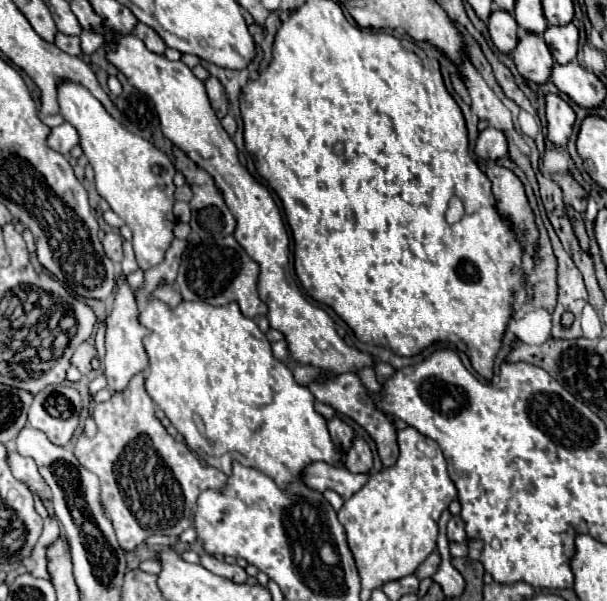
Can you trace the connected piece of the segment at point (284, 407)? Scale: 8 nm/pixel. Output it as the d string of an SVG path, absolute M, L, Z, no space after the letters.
M151 298L145 308L139 312L137 316L139 324L143 324L145 328L151 330L151 334L145 336L145 350L147 350L147 356L149 356L149 374L147 374L147 380L145 380L145 388L147 388L147 394L153 398L153 402L165 412L165 416L171 420L171 424L177 428L177 432L185 438L187 446L201 458L205 460L209 466L225 472L229 476L229 468L233 464L233 460L237 460L239 464L247 466L247 468L257 468L261 472L265 472L267 476L275 478L277 484L289 484L289 482L295 482L299 480L299 474L301 474L301 468L309 466L311 462L327 462L327 464L333 464L333 466L339 466L341 464L341 452L339 448L331 442L331 436L329 436L329 430L327 430L327 424L325 424L325 418L319 416L313 408L313 394L305 388L305 386L299 386L293 378L293 372L289 370L289 366L285 362L279 362L273 354L271 354L271 344L267 340L267 336L259 330L259 326L255 324L255 320L247 318L241 314L239 310L239 304L237 302L229 302L225 306L211 306L211 304L205 304L205 302L187 302L187 300L181 300L175 308L169 308L169 304L165 304L163 300L157 300L157 298Z

